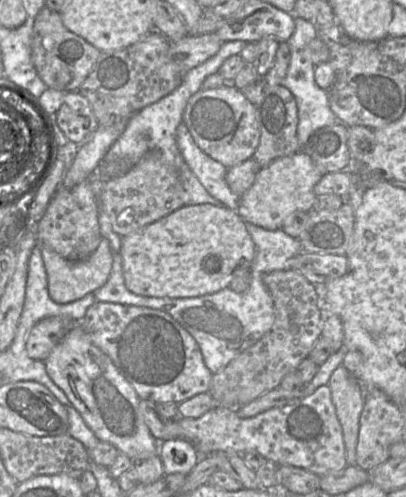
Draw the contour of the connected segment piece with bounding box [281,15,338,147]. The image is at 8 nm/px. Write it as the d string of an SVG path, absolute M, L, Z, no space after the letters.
M294 15L294 22L295 31L286 41L290 49L291 58L281 85L288 88L295 97L298 109L297 137L302 147L314 131L333 125L338 120L330 108L328 90L320 88L315 82L315 65L310 58L310 52L307 50L308 43L318 36L318 27L313 22L296 15Z

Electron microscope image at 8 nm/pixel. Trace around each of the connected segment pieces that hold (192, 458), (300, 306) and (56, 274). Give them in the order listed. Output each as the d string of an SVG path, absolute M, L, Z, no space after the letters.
M182 438L159 443L159 456L164 475L176 473L187 475L201 458L194 444Z
M293 269L275 270L263 276L274 305L274 323L253 345L246 348L223 369L212 375L209 394L216 402L226 389L240 387L238 407L280 385L283 377L296 369L312 350L322 332L321 290Z
M103 237L95 251L81 261L69 261L46 245L41 245L41 253L48 278L49 296L58 304L70 303L93 293L107 282L111 274L113 252L109 241Z

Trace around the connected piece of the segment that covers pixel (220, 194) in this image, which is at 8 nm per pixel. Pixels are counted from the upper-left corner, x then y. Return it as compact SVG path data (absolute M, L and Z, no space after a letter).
M184 123L177 127L176 142L185 162L207 192L224 206L237 211L239 196L231 191L225 179L228 168L198 147Z

